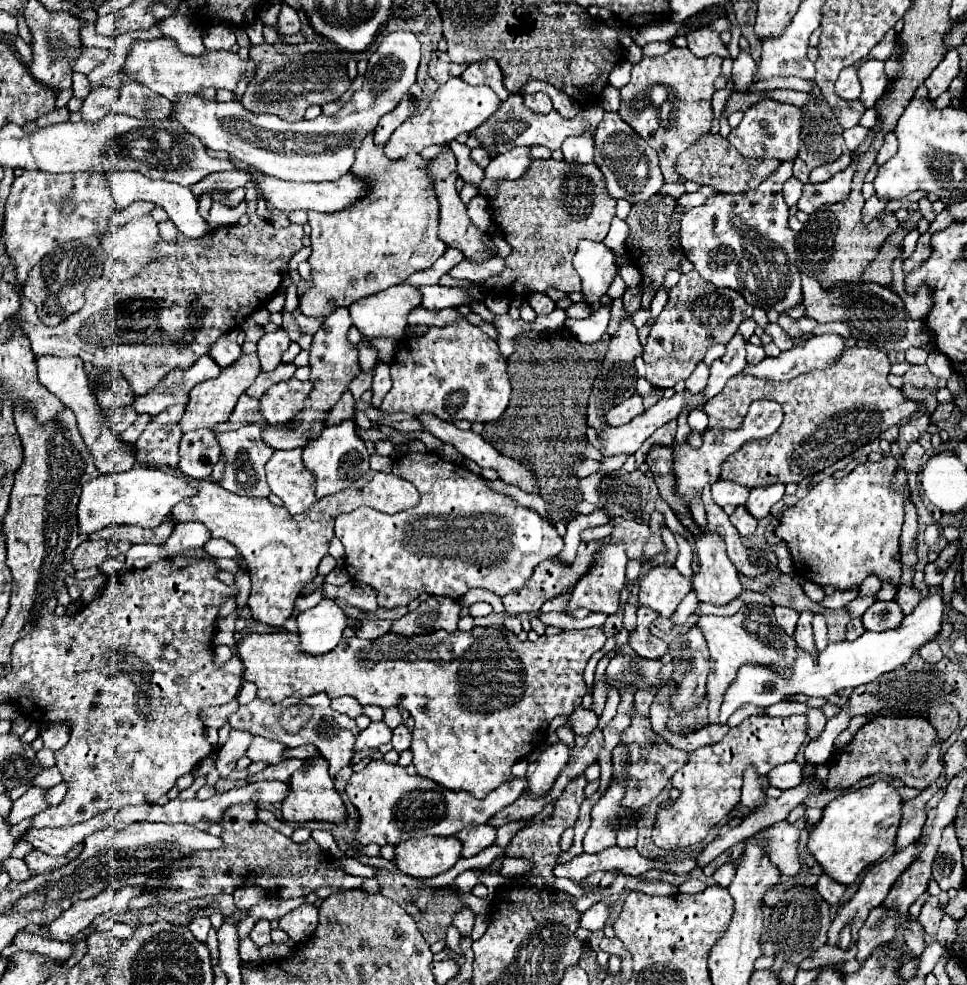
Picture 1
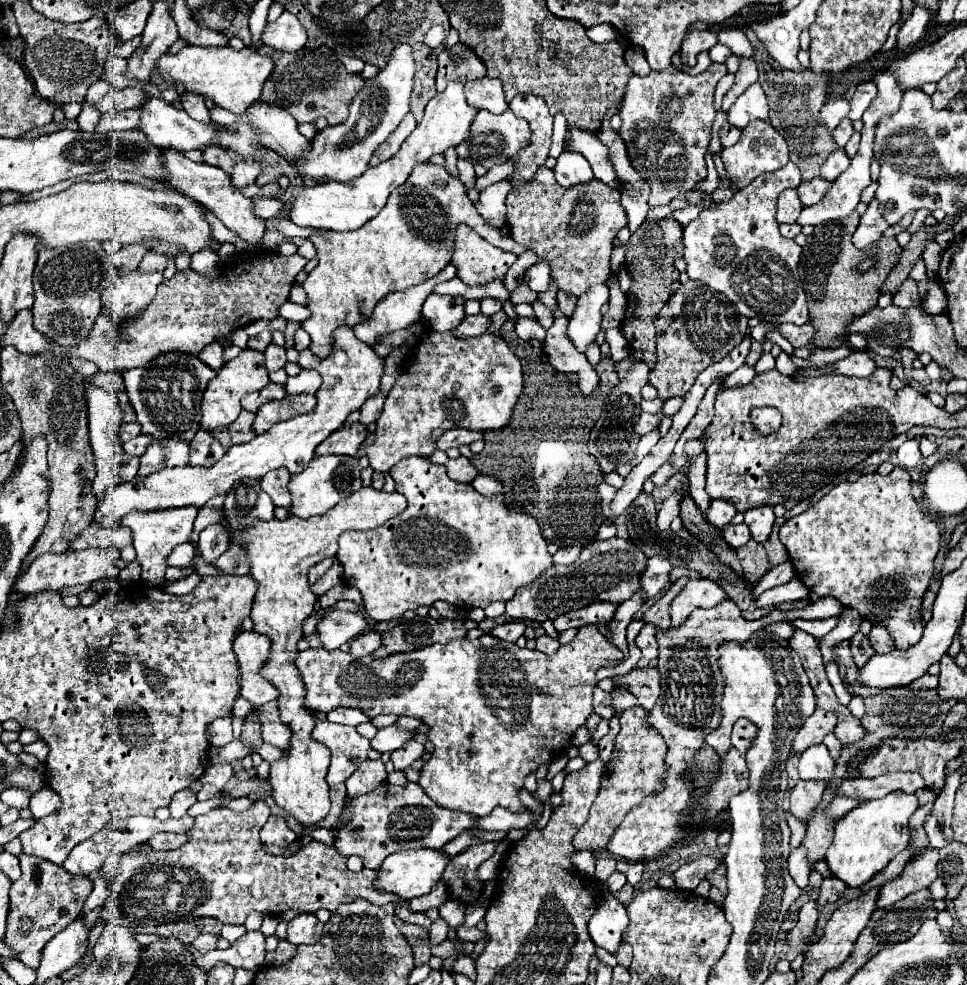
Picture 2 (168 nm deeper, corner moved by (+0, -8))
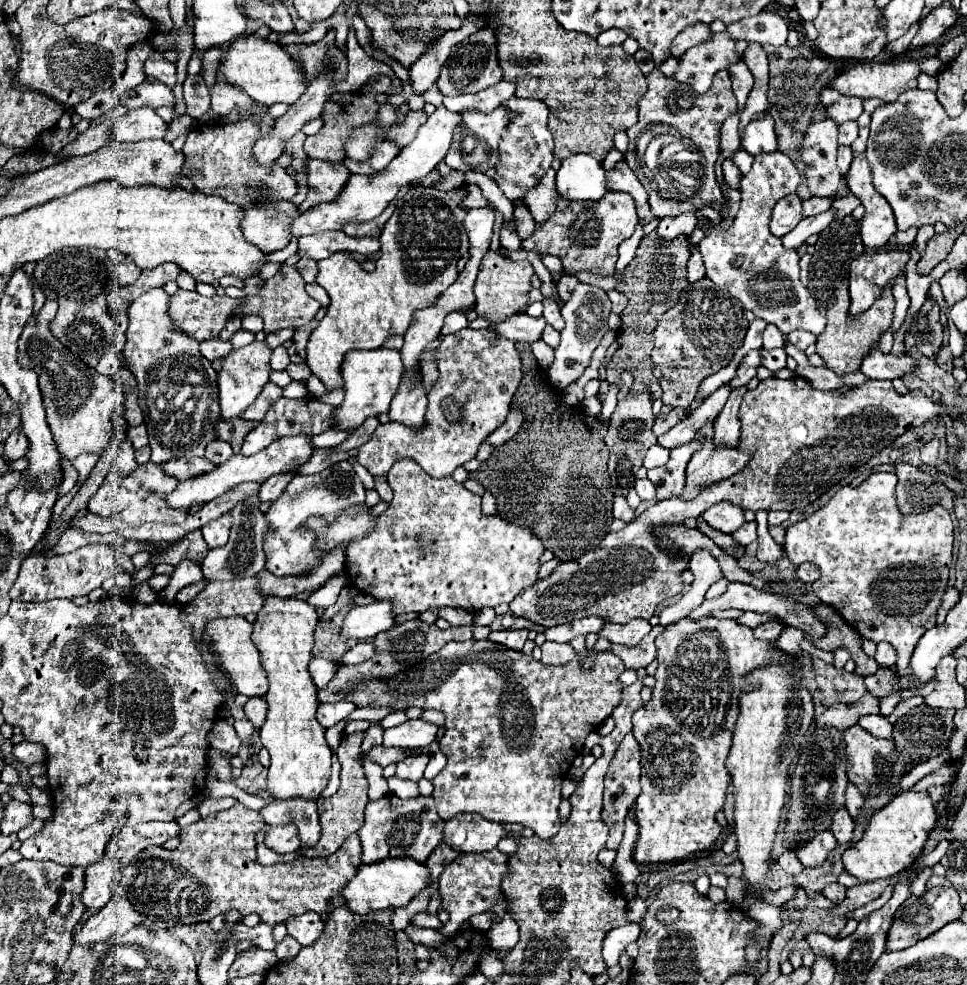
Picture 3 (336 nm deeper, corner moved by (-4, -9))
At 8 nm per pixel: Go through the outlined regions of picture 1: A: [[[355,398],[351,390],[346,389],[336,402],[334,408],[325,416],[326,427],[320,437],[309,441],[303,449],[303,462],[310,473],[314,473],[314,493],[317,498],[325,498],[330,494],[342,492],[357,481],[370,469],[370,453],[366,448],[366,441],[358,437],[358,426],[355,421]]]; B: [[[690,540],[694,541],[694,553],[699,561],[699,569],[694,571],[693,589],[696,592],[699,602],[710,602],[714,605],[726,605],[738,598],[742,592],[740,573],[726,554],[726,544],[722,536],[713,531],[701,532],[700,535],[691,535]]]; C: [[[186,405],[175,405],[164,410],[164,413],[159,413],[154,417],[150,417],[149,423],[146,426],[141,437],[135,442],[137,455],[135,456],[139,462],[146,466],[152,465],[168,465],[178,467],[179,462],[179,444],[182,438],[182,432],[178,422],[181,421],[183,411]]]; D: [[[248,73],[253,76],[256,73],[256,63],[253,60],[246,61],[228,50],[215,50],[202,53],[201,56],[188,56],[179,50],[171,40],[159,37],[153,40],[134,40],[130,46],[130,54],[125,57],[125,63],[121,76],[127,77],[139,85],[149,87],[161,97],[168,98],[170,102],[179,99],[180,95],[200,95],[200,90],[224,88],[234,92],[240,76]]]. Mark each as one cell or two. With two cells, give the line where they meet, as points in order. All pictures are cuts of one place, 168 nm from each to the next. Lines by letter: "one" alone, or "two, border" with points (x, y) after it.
A: two, border (354, 419), (348, 418), (336, 424), (326, 426)
B: one
C: one
D: one

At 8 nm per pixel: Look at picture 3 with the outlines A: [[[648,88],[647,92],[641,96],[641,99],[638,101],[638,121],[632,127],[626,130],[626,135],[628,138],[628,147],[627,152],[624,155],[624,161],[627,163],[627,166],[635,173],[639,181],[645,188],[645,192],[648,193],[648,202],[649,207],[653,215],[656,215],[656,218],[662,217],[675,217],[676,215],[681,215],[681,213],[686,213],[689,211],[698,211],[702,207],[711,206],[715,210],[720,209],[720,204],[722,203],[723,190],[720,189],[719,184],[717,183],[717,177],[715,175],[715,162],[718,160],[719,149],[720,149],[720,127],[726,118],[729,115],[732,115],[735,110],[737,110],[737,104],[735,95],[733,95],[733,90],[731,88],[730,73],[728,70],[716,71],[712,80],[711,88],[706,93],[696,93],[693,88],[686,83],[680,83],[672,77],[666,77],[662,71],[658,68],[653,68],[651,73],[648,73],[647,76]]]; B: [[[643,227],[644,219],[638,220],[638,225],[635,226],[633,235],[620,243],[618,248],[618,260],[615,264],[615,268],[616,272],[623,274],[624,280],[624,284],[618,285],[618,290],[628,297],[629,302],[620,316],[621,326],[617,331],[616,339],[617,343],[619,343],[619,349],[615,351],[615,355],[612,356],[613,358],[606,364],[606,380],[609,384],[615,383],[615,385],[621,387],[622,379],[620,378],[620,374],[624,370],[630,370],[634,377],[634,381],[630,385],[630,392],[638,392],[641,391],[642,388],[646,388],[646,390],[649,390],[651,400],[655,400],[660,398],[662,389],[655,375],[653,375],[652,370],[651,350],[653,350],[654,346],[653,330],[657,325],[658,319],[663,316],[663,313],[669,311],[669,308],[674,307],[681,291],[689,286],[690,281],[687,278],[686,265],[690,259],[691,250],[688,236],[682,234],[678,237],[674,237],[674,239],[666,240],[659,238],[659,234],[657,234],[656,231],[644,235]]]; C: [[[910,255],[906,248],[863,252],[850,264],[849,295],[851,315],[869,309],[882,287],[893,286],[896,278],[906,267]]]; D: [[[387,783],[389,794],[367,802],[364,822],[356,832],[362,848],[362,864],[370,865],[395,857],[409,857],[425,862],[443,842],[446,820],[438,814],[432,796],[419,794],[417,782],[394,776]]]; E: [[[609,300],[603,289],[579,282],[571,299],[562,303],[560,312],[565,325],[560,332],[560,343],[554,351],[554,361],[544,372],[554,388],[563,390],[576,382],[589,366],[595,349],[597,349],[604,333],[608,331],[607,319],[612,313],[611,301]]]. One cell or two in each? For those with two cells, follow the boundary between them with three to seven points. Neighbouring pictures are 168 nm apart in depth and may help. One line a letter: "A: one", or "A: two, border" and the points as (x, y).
A: one
B: two, border (644, 236), (640, 239), (633, 258), (624, 267), (622, 272)
C: one
D: two, border (389, 792), (402, 798), (419, 795)
E: one

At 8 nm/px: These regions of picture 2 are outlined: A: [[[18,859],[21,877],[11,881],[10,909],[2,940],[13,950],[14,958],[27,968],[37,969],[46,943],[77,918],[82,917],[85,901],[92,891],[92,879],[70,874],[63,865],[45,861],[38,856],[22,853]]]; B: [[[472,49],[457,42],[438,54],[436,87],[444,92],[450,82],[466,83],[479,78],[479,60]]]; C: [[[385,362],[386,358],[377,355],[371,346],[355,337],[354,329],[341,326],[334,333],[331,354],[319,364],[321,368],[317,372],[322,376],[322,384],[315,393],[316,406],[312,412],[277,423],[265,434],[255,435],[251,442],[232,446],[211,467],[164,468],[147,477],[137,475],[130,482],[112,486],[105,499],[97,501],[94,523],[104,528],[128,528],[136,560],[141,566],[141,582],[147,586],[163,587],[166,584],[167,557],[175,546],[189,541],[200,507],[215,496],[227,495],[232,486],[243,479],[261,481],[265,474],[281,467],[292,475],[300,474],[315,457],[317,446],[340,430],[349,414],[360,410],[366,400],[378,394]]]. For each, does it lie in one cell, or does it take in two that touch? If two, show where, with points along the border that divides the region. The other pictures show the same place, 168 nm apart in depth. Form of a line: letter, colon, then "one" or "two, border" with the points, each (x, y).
A: one
B: one
C: two, border (200, 506), (190, 504), (150, 512), (130, 512), (120, 520), (120, 525)

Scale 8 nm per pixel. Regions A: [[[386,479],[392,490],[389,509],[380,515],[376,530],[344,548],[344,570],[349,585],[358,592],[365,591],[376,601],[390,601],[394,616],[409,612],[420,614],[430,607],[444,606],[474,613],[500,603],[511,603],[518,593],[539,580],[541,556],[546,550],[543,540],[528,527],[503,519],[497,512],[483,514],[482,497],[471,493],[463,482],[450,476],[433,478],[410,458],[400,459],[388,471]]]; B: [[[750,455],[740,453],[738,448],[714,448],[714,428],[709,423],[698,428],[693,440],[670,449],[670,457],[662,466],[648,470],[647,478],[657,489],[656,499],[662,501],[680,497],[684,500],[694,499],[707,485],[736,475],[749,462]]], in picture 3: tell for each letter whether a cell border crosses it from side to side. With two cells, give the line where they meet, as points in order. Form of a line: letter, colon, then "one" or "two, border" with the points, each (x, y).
A: one
B: two, border (693, 438), (699, 439), (702, 443), (688, 460), (680, 496)

